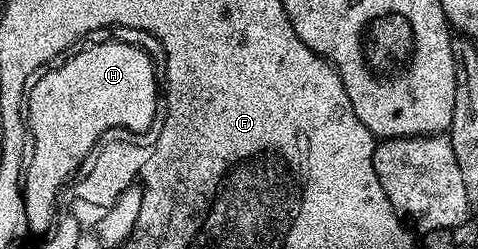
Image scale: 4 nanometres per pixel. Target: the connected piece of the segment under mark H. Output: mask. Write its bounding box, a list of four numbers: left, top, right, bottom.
[16,21,169,233]

